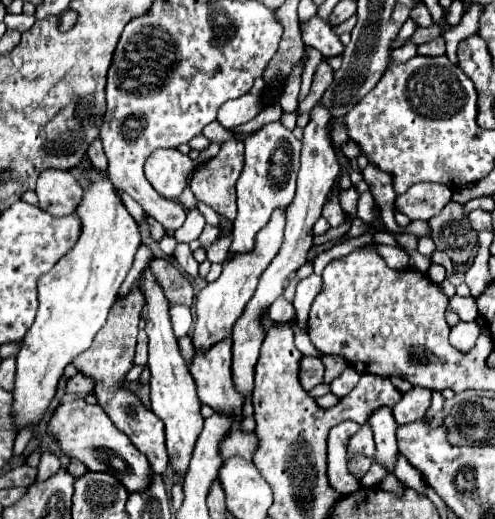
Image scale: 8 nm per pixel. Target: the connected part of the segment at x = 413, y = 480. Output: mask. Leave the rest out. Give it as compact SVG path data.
M399 454L399 456L397 456L395 476L399 478L399 482L405 482L407 486L413 486L413 488L421 490L421 494L425 494L423 484L421 484L421 474L419 474L419 470L417 470L415 466L411 466L403 454Z

